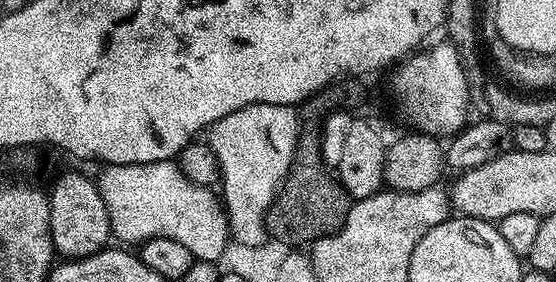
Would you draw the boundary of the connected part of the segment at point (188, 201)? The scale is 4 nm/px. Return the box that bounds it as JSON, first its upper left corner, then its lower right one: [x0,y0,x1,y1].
[96,161,231,264]

